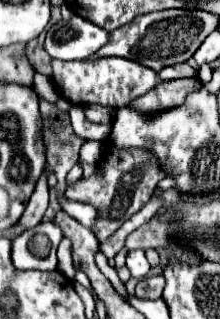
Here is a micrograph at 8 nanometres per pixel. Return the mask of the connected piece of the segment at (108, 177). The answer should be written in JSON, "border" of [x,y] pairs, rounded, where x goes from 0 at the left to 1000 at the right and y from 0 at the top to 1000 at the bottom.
{"border":[[[477,436],[441,536],[450,542],[423,542],[414,555],[368,555],[332,580],[305,580],[295,611],[341,630],[405,630],[432,649],[432,724],[441,749],[468,762],[686,624],[714,574],[750,555],[750,530],[714,511],[714,498],[695,498],[695,486],[677,486],[677,473],[532,473],[532,461]]]}

